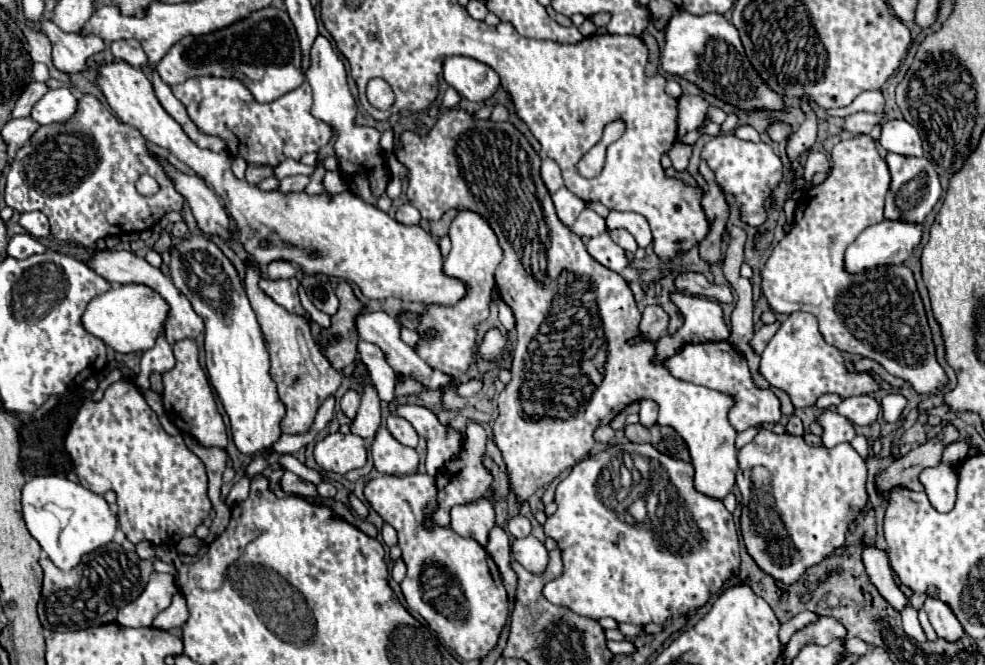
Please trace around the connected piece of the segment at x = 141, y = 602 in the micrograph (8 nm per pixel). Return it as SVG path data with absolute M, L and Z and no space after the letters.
M153 572L143 594L135 602L119 610L117 622L131 628L151 626L153 618L171 604L171 598L175 592L177 592L177 584L173 574Z

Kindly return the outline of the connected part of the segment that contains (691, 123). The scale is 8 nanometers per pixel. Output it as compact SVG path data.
M681 96L679 98L679 114L677 114L679 136L685 136L687 132L691 132L703 124L707 106L709 104L701 96Z

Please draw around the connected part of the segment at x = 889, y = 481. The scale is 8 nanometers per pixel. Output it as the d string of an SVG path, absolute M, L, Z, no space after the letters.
M945 424L941 434L927 440L927 444L911 450L909 454L901 456L889 468L875 476L877 494L889 494L895 488L911 488L915 492L923 490L919 482L919 472L929 466L937 466L941 462L943 450L957 438L959 438L957 428L953 424Z

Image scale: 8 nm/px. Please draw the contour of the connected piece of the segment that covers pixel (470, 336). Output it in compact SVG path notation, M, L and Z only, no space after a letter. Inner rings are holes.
M461 210L451 228L449 228L449 238L451 238L451 252L443 262L443 274L457 278L465 284L467 292L463 300L459 300L453 306L443 306L443 304L427 304L425 310L419 314L417 320L417 332L421 340L413 348L431 368L441 370L443 374L451 376L453 380L459 380L465 376L475 362L475 348L477 348L477 326L487 320L489 316L489 304L491 304L491 288L495 286L493 272L499 266L503 252L497 242L495 232L491 226L475 212Z

